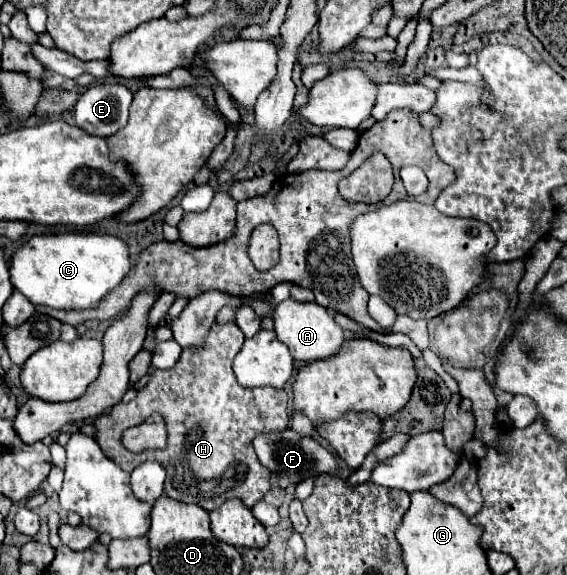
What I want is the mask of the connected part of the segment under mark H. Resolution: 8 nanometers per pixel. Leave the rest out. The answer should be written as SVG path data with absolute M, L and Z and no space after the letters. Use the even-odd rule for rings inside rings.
M213 324L205 350L197 354L191 350L183 352L171 370L151 368L147 386L139 388L129 404L119 404L93 422L93 438L103 454L127 472L147 460L161 462L167 470L165 494L179 502L199 504L207 512L221 506L227 498L239 498L249 508L259 502L269 490L269 470L257 460L251 440L259 432L287 428L287 394L271 386L245 388L237 382L231 364L243 340L245 336L237 324ZM151 414L163 416L167 446L163 450L127 450L121 444L125 428L145 422Z

